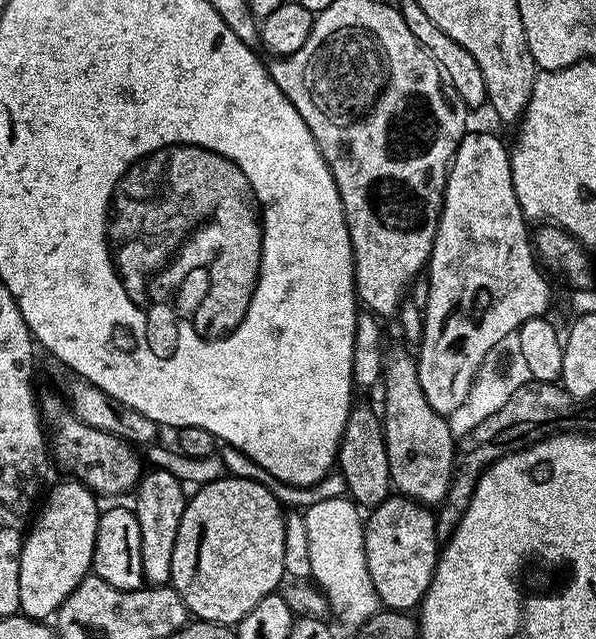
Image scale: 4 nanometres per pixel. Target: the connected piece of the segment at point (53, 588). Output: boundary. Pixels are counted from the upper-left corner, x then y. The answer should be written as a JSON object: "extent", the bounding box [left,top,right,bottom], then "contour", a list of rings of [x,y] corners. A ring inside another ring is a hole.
{"extent":[18,479,99,621],"contour":[[[65,479],[51,490],[42,513],[41,508],[37,513],[38,521],[36,516],[22,542],[18,607],[21,615],[34,620],[45,621],[53,617],[64,598],[80,586],[85,576],[91,575],[94,566],[99,497],[79,480]]]}

